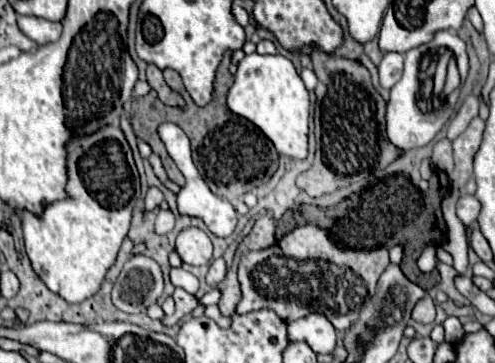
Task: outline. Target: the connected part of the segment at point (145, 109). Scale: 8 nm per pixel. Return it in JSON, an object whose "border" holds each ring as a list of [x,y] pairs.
{"border":[[[225,51],[223,61],[219,63],[219,71],[215,75],[213,99],[207,107],[195,105],[191,101],[191,97],[187,95],[185,87],[181,85],[181,81],[177,77],[173,77],[173,79],[169,79],[169,85],[185,97],[183,109],[181,107],[167,107],[165,103],[159,101],[155,91],[151,91],[145,97],[137,97],[133,101],[133,109],[131,109],[135,135],[139,139],[147,141],[155,153],[159,153],[159,149],[161,149],[157,127],[163,125],[165,121],[179,125],[185,131],[185,135],[191,139],[193,161],[195,161],[195,167],[199,169],[199,175],[203,177],[207,187],[217,197],[223,197],[223,199],[235,199],[239,195],[245,195],[247,191],[261,187],[263,183],[267,183],[271,179],[271,175],[275,173],[277,163],[279,163],[279,153],[275,151],[273,143],[253,123],[249,123],[243,117],[233,115],[225,103],[227,91],[233,85],[233,75],[229,73],[231,55],[233,55],[233,51]]]}

